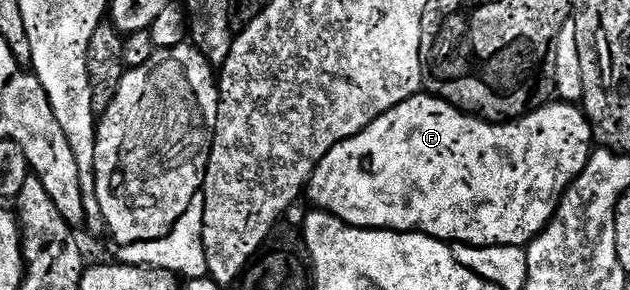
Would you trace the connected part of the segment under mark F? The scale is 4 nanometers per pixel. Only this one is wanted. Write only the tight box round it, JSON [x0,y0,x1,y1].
[306,92,594,247]

